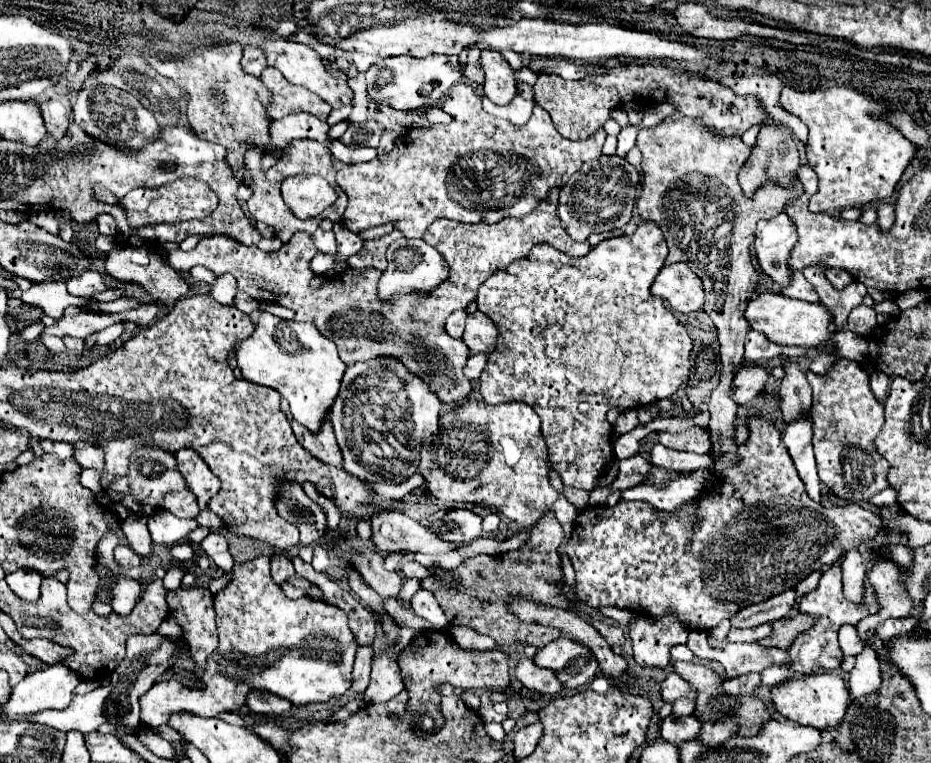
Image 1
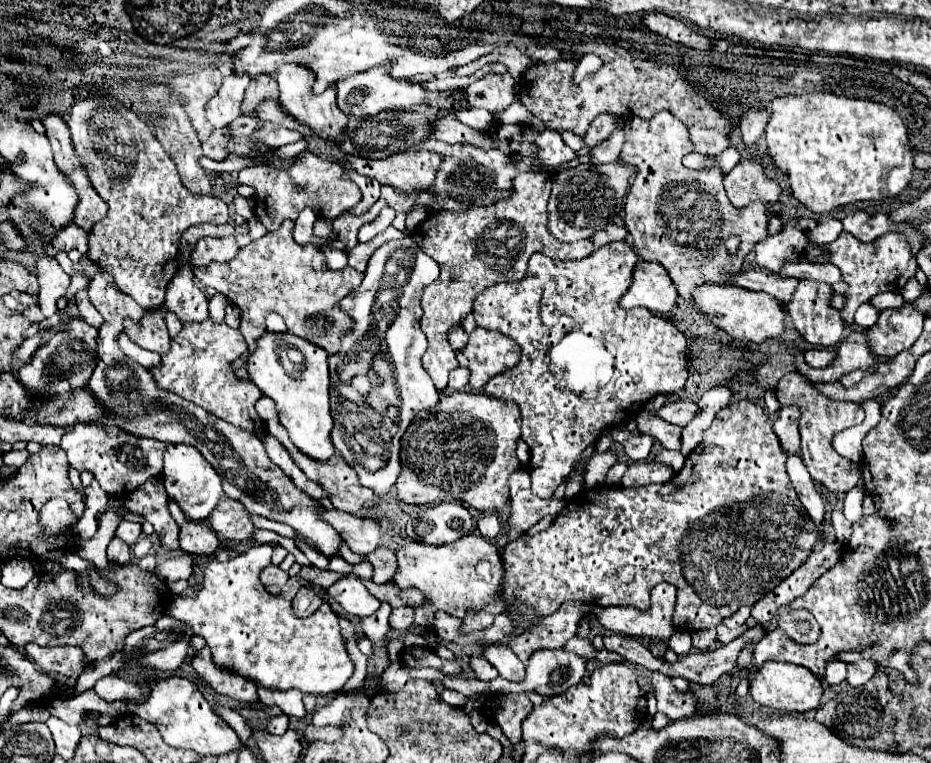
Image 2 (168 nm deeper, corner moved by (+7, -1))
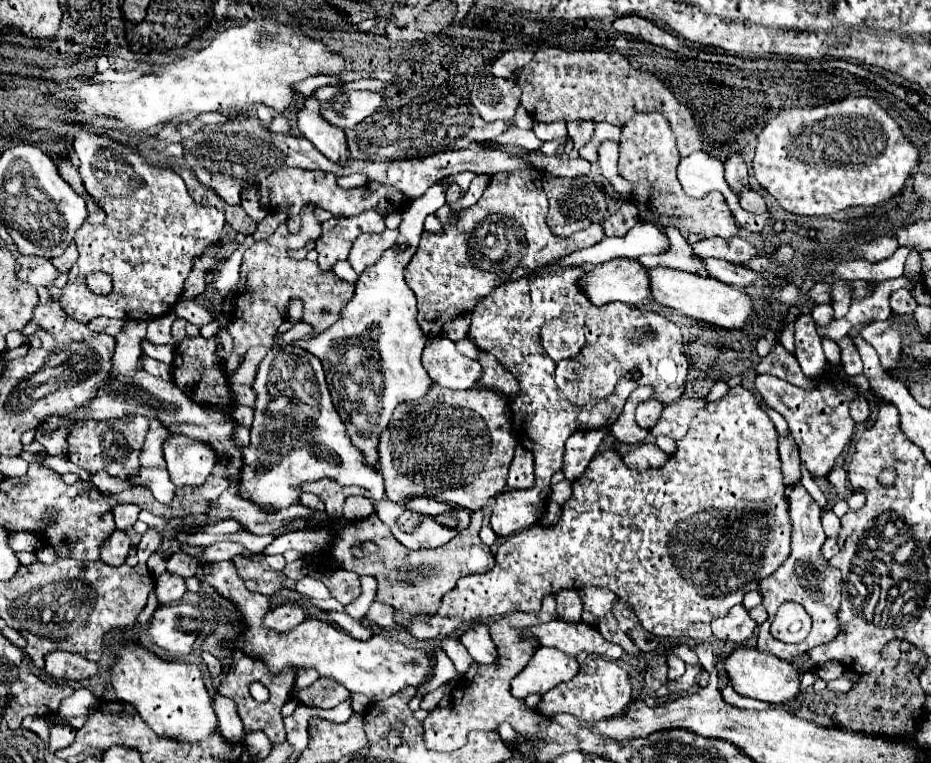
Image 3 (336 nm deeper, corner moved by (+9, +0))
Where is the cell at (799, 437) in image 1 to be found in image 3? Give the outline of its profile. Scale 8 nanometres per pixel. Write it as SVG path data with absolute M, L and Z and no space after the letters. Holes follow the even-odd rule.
M802 484L792 488L792 492L788 492L788 506L790 506L790 520L792 520L792 550L790 550L790 556L780 564L780 568L772 576L768 576L768 578L764 578L760 582L762 604L766 608L766 612L768 612L768 620L760 626L758 650L766 650L770 654L776 654L778 658L784 658L800 674L804 674L808 670L806 662L804 662L804 654L810 648L818 646L818 644L826 644L826 642L834 640L838 636L838 632L840 632L838 614L836 614L838 606L840 606L840 570L834 570L820 552L820 546L826 540L826 534L824 534L822 524L820 524L822 508L802 488ZM784 600L798 602L800 606L804 606L804 610L812 618L812 630L810 630L810 634L806 636L804 642L798 642L798 644L774 642L774 638L770 634L770 624L772 624L772 620L776 616L778 606Z

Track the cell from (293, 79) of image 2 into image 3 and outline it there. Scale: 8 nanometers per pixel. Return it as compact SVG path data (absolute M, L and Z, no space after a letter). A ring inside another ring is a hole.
M306 100L306 106L298 112L298 130L306 140L310 140L328 160L336 164L348 164L348 144L342 128L330 128L330 124L318 114L320 104Z

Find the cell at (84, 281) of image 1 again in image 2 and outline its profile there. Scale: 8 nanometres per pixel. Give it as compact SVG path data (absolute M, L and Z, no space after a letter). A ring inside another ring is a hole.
M40 259L36 263L36 277L40 285L38 293L40 309L49 318L57 310L57 301L70 287L70 275L62 271L58 261L54 259Z

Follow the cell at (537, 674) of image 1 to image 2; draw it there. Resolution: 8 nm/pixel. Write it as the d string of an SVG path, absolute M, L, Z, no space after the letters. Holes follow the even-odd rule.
M490 645L484 651L484 659L492 663L492 667L498 669L500 677L508 681L522 681L526 677L524 663L514 655L514 651L508 645Z

